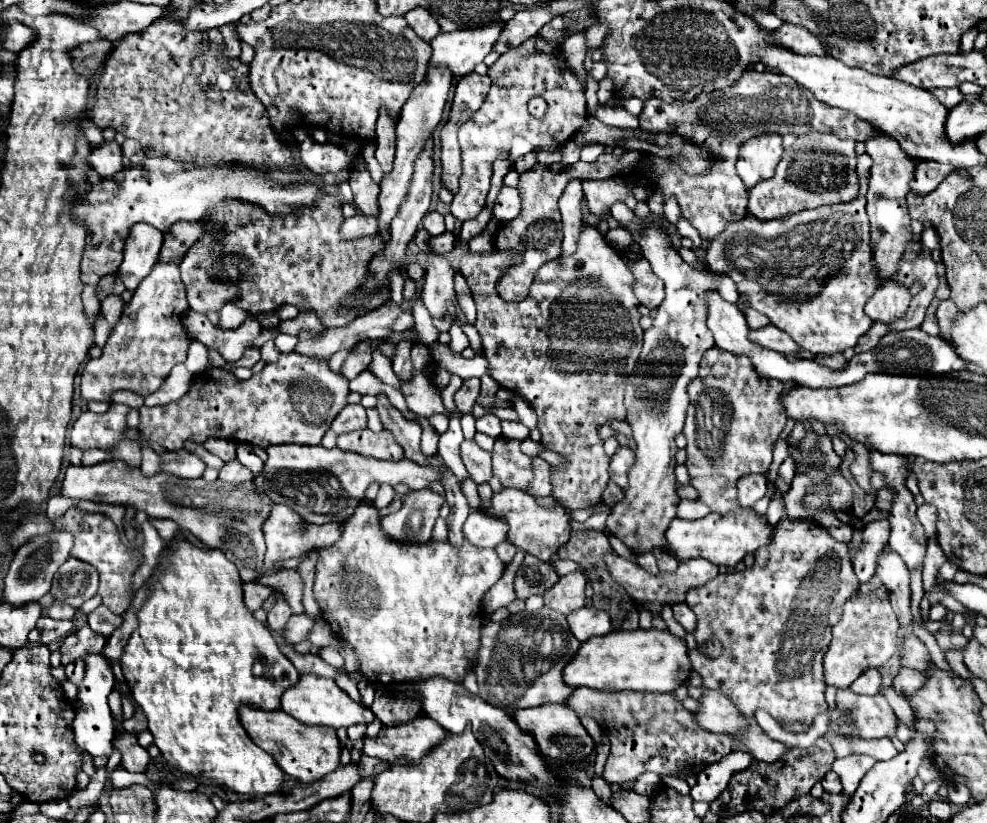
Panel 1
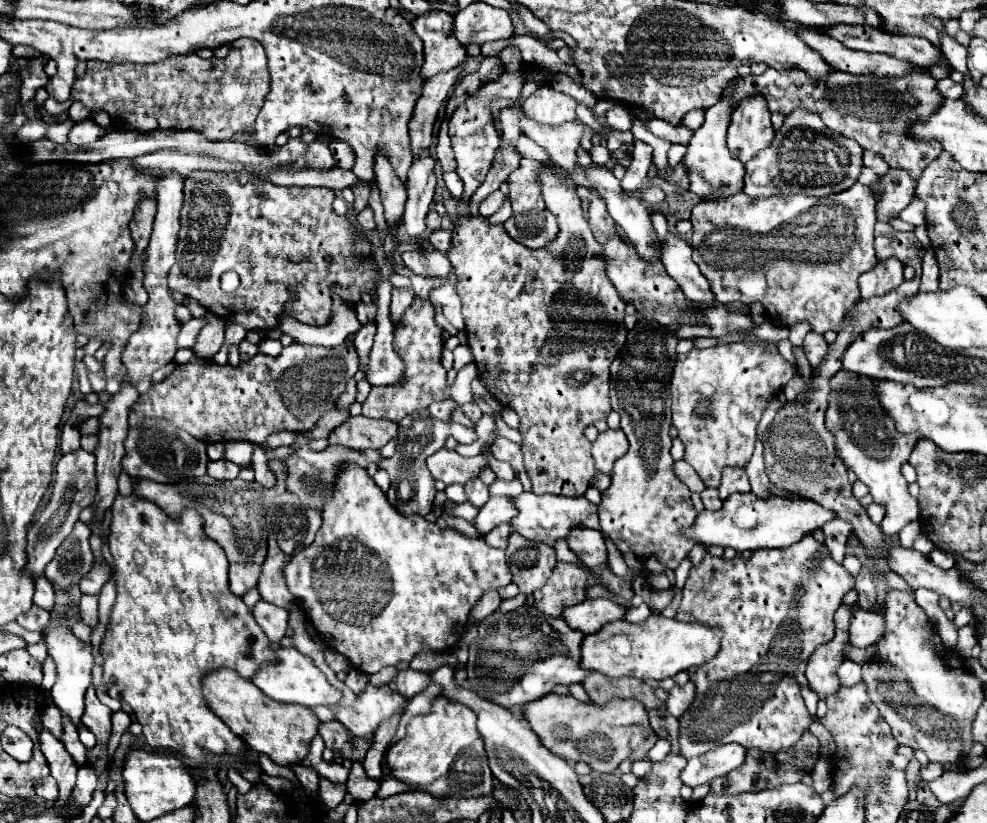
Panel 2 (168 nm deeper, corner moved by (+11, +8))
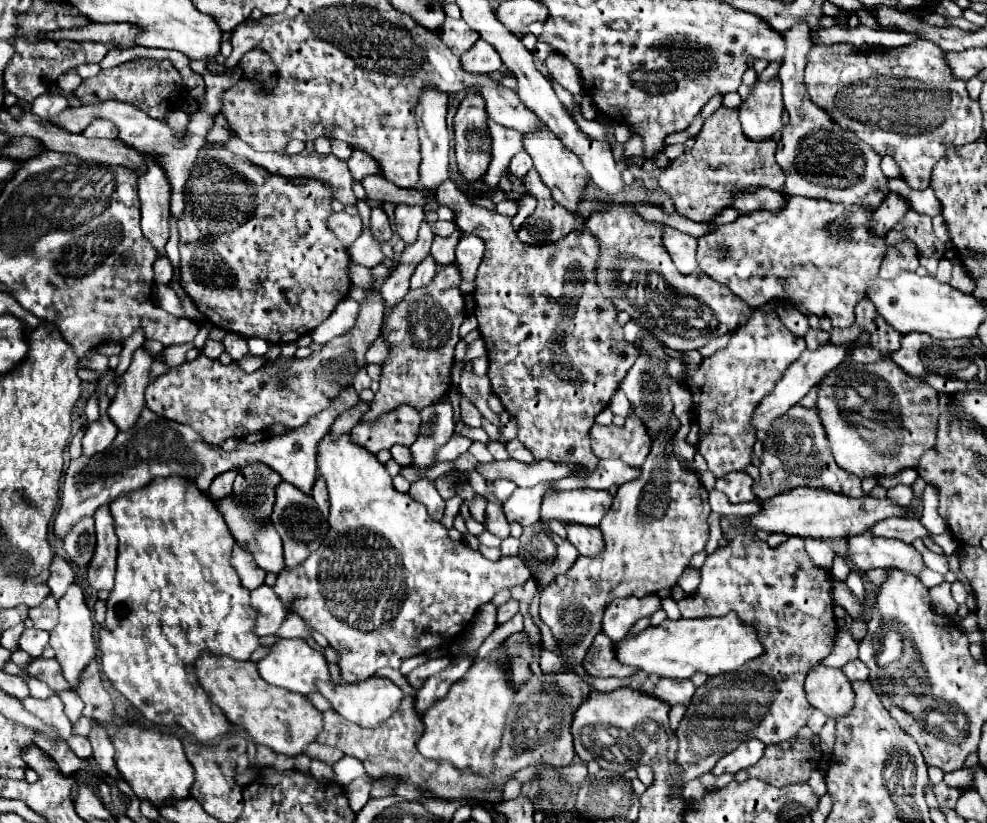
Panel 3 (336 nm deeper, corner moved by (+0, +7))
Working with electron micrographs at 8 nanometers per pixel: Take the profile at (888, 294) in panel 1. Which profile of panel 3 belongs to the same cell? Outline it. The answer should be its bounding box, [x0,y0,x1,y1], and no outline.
[880,240,918,278]

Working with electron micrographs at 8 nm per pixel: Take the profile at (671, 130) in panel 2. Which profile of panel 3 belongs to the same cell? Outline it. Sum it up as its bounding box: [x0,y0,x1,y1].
[658,108,786,222]

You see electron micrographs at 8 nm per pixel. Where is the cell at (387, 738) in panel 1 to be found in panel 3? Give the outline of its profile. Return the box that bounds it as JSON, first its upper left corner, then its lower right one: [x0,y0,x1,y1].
[316,678,404,728]

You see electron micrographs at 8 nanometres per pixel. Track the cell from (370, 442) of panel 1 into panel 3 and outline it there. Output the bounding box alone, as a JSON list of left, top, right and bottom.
[354,406,420,454]

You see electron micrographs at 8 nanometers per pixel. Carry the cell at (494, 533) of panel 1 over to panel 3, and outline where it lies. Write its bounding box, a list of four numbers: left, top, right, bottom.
[504,484,552,526]

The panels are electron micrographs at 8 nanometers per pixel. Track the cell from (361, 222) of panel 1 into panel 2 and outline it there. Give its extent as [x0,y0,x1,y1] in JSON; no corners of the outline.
[357,207,375,231]

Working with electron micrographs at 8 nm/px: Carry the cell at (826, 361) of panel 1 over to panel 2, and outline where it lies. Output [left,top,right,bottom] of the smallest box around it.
[803,331,829,367]

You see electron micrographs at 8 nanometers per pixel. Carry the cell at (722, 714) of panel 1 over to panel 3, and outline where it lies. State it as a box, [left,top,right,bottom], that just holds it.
[654,678,696,706]

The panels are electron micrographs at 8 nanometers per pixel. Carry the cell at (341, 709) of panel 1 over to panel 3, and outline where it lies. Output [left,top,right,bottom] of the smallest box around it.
[256,638,330,694]

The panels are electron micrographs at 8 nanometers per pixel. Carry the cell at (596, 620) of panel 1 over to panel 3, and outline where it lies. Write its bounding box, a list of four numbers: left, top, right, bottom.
[602,592,662,642]

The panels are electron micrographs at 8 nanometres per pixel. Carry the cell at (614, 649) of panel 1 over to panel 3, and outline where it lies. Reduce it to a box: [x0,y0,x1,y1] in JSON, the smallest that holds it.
[616,614,764,678]

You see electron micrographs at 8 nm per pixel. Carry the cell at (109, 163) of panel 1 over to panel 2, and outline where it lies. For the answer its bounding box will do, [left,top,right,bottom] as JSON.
[69,119,105,145]

